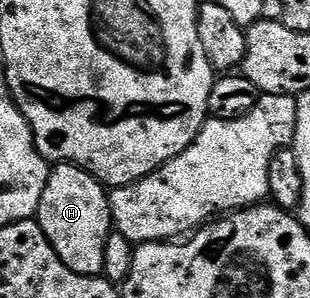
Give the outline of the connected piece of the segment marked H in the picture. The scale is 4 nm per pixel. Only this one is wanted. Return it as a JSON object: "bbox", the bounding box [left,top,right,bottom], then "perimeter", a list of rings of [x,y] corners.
{"bbox":[35,163,113,275],"perimeter":[[[57,163],[48,172],[46,189],[38,205],[35,218],[42,233],[50,241],[54,253],[67,267],[79,275],[104,274],[106,241],[113,234],[112,210],[108,204],[109,192],[105,184],[82,167],[72,163]]]}

